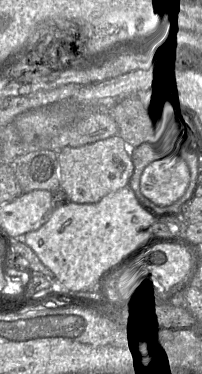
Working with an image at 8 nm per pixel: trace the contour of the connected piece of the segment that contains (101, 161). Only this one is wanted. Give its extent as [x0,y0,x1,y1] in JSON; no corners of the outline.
[57,135,134,204]

